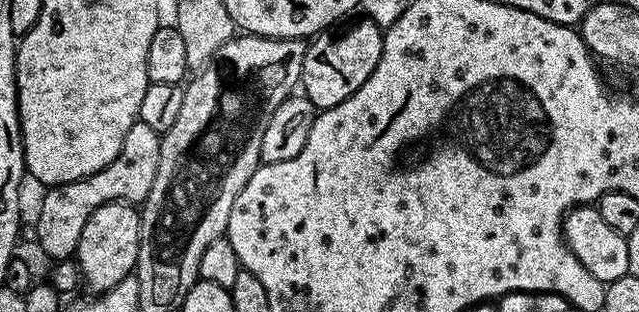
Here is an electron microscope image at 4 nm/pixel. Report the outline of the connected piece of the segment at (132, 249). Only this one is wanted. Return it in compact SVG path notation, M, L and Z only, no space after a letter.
M127 201L107 202L100 205L83 224L81 238L77 244L75 260L81 268L84 288L98 295L127 279L137 267L139 239L141 238L141 214L136 204Z

